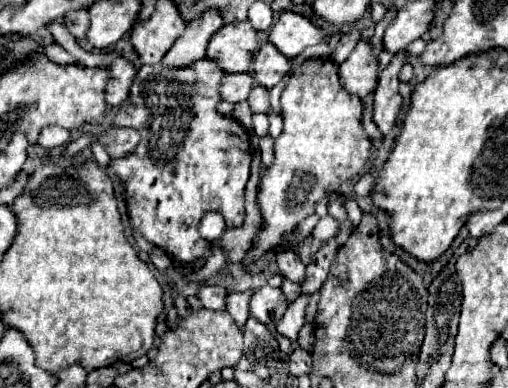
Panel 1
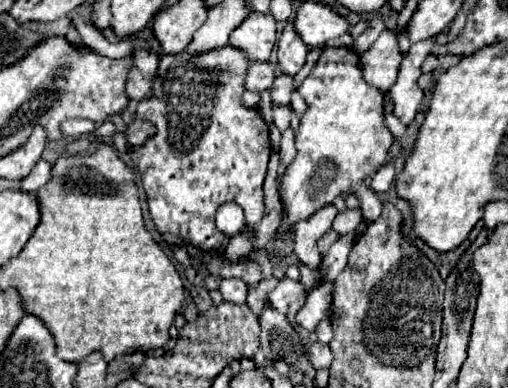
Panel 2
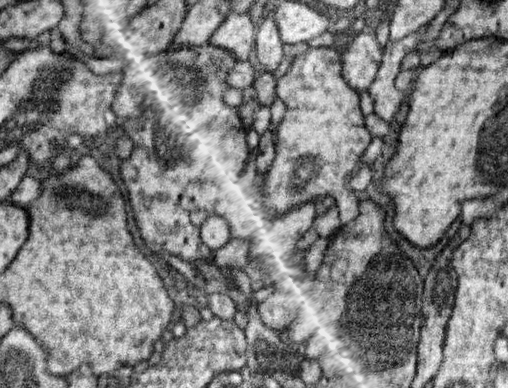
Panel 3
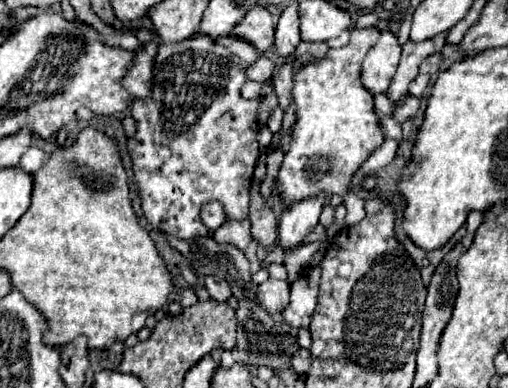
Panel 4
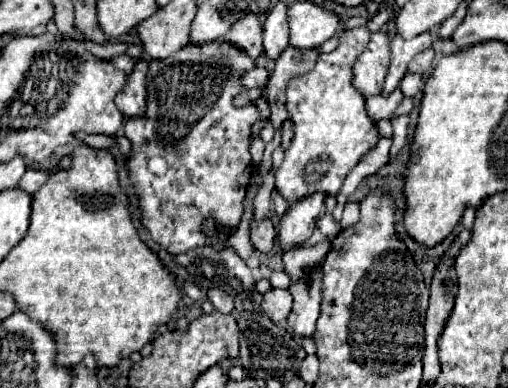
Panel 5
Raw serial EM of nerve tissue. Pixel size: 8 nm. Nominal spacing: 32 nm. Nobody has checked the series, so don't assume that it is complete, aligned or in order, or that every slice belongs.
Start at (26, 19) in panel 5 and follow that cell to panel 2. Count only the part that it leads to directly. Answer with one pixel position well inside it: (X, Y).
(46, 5)

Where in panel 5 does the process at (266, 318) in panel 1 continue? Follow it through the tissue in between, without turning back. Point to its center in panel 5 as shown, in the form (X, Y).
(277, 304)

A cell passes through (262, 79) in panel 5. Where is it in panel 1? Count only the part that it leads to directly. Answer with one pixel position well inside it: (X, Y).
(236, 88)

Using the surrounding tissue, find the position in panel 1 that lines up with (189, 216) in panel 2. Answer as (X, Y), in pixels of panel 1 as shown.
(171, 225)

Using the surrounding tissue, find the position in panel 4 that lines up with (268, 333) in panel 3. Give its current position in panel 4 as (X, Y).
(261, 317)

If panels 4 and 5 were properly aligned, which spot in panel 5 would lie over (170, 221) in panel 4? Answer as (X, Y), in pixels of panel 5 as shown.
(168, 236)

